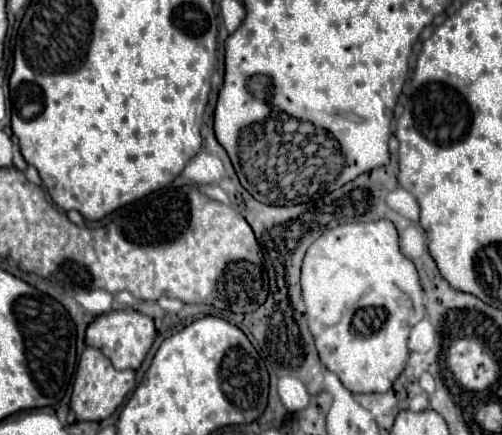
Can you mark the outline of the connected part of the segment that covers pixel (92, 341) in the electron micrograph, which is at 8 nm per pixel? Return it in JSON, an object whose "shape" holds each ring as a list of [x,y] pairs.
{"shape":[[[121,309],[121,311],[103,313],[93,323],[89,323],[85,343],[89,347],[103,351],[103,355],[111,359],[115,369],[139,369],[149,347],[153,345],[153,339],[155,339],[155,325],[151,317],[133,309],[127,311]]]}

